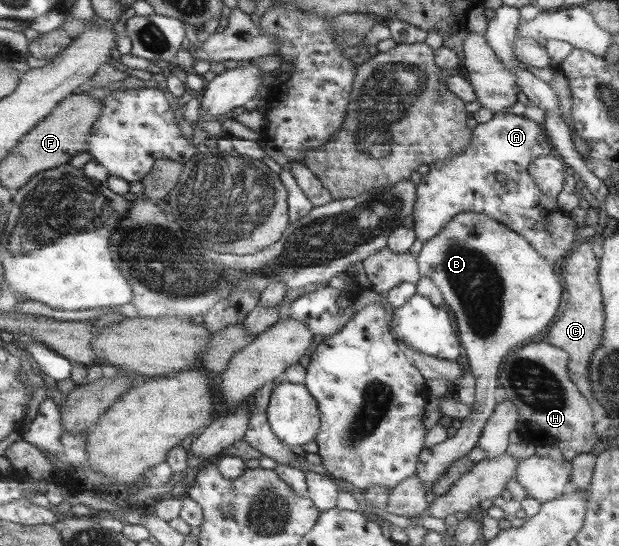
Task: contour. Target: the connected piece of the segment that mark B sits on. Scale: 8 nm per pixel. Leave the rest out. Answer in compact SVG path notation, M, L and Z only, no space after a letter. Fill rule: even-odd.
M464 212L454 216L436 237L423 243L418 259L421 274L438 287L444 298L444 304L455 314L462 346L469 358L471 371L476 376L477 389L473 412L461 422L457 433L450 439L446 438L435 446L424 449L420 454L416 473L423 478L426 489L432 489L434 482L437 482L451 463L455 459L465 457L467 452L471 452L479 442L485 425L493 417L498 406L495 390L500 386L498 374L504 358L514 349L527 345L525 342L531 340L535 334L549 329L551 320L559 308L561 284L555 272L551 270L552 264L539 254L523 235L488 214Z

